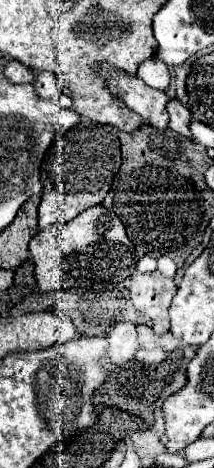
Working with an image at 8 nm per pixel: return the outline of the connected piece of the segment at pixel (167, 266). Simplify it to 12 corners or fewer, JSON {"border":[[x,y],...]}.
{"border":[[162,255],[157,260],[157,270],[175,277],[177,267],[170,257]]}

